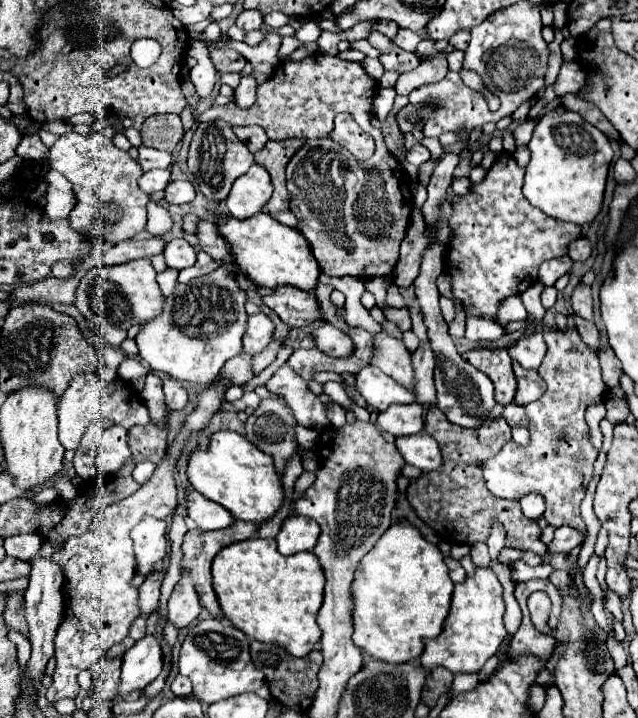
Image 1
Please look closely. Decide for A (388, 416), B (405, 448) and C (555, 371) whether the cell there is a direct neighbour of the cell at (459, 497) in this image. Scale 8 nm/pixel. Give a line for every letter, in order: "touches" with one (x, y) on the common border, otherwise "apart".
A: touches (423, 422)
B: touches (440, 451)
C: touches (484, 478)

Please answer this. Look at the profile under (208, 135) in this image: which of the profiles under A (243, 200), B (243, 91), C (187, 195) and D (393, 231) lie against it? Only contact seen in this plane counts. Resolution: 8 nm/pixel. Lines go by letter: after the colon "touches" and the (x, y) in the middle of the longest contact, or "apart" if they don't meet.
A: touches (236, 179)
B: apart
C: touches (192, 183)
D: touches (219, 120)

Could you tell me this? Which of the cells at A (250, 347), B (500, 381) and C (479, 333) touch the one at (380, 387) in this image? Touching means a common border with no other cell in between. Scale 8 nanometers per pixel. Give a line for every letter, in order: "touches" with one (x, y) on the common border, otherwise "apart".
A: apart
B: apart
C: apart

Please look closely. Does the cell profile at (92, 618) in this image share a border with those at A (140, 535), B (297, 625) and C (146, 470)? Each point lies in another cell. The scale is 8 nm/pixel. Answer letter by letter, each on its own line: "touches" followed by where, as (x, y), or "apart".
A: touches (133, 539)
B: apart
C: touches (150, 476)

